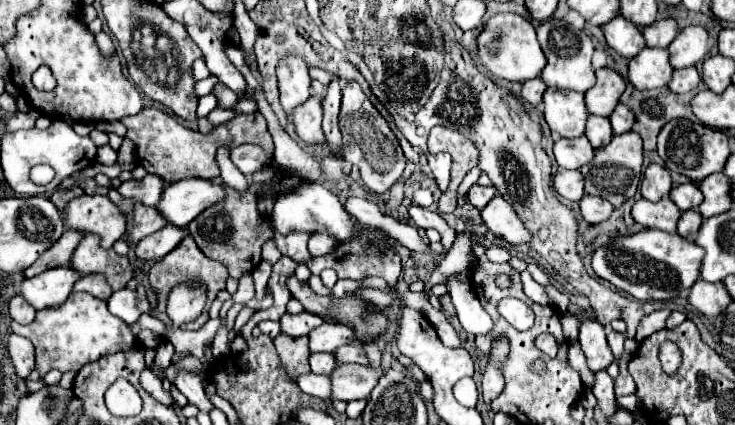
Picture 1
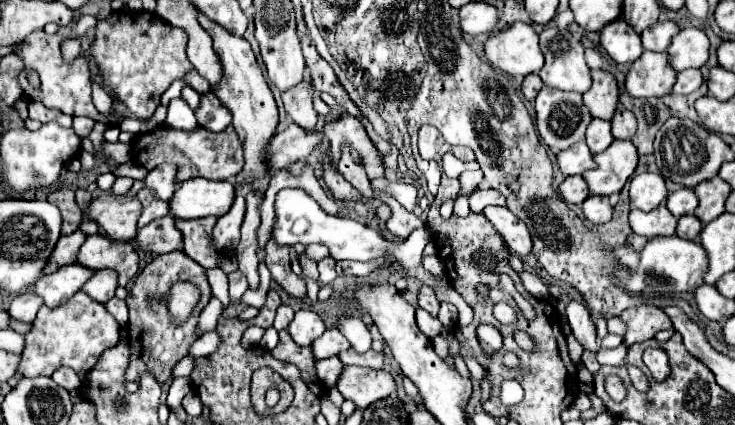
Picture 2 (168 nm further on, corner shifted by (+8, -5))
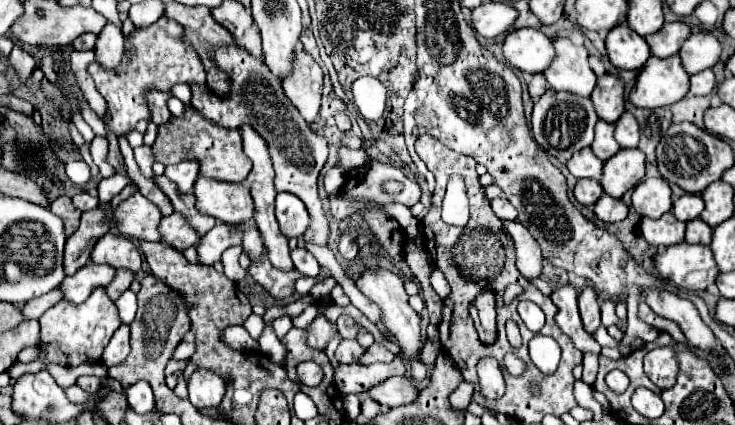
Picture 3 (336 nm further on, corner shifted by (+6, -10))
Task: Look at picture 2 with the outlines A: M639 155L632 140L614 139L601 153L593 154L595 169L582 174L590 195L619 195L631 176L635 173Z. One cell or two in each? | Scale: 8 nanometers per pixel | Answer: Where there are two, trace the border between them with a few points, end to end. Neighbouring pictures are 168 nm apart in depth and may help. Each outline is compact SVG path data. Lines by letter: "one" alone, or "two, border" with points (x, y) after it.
A: one

